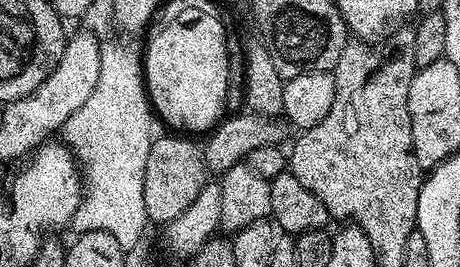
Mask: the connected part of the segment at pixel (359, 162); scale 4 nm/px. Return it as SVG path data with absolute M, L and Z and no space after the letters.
M404 25L393 30L383 40L384 47L365 45L360 41L349 42L334 68L336 92L334 105L330 105L330 113L326 113L326 117L322 117L318 125L301 130L297 134L300 136L297 137L296 144L295 139L291 144L290 169L294 177L298 177L298 181L302 181L306 189L310 189L310 193L320 198L333 220L349 215L352 218L349 220L373 241L379 240L379 235L403 237L416 230L422 169L412 152L412 130L408 112L410 81L418 70L414 57L414 37L413 28Z

